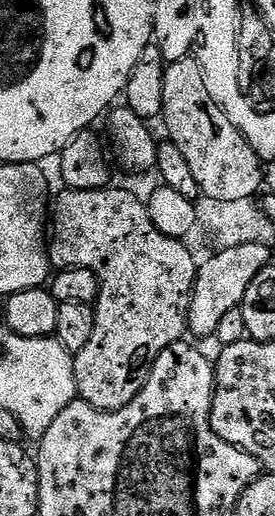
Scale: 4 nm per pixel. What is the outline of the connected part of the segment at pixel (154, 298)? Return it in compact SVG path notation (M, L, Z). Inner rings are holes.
M117 185L102 187L98 191L62 189L59 195L57 192L56 198L52 203L52 238L48 243L50 262L58 269L87 267L92 273L96 273L98 278L98 301L93 304L93 309L96 313L96 329L92 333L88 345L84 345L84 349L80 349L74 355L74 372L76 373L78 398L83 399L88 405L92 405L101 411L119 411L124 409L124 405L128 405L128 401L132 401L132 397L136 397L136 393L140 393L140 389L144 389L156 357L160 357L160 353L164 353L164 349L168 349L168 345L183 342L184 336L188 331L186 322L190 312L190 298L194 292L194 282L198 276L200 266L199 260L194 260L193 253L185 247L186 245L181 239L173 239L164 233L160 233L160 229L156 229L156 225L152 225L149 206L143 200L141 203L132 192L121 191Z

